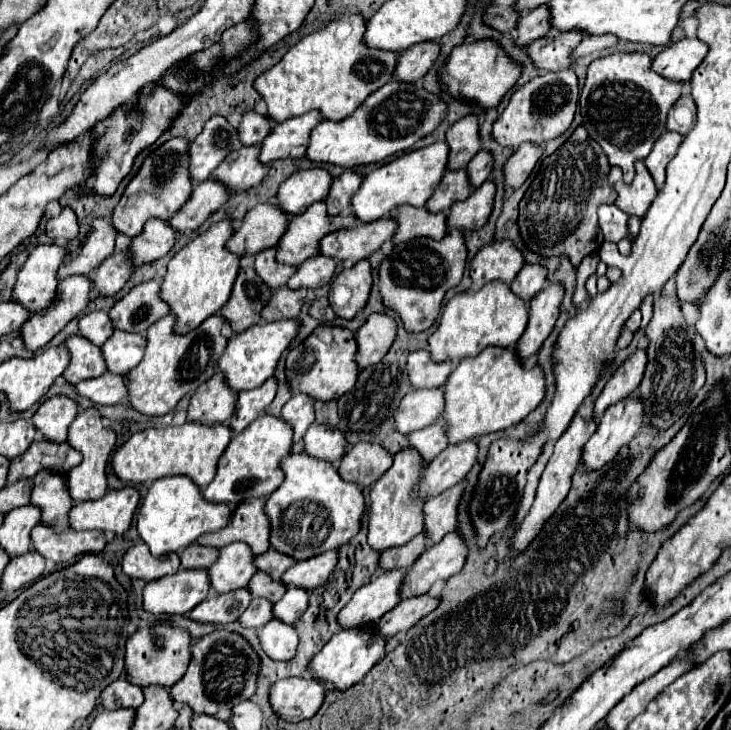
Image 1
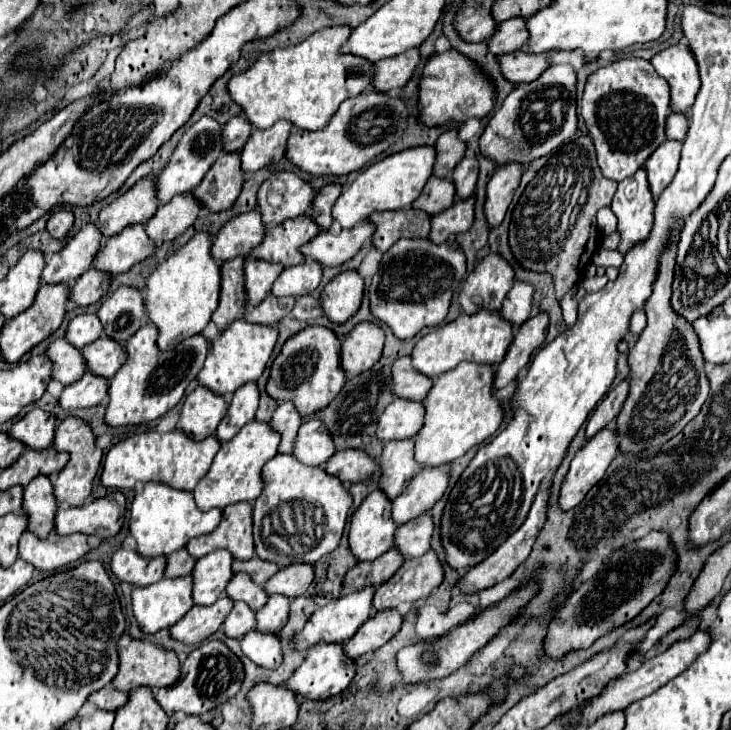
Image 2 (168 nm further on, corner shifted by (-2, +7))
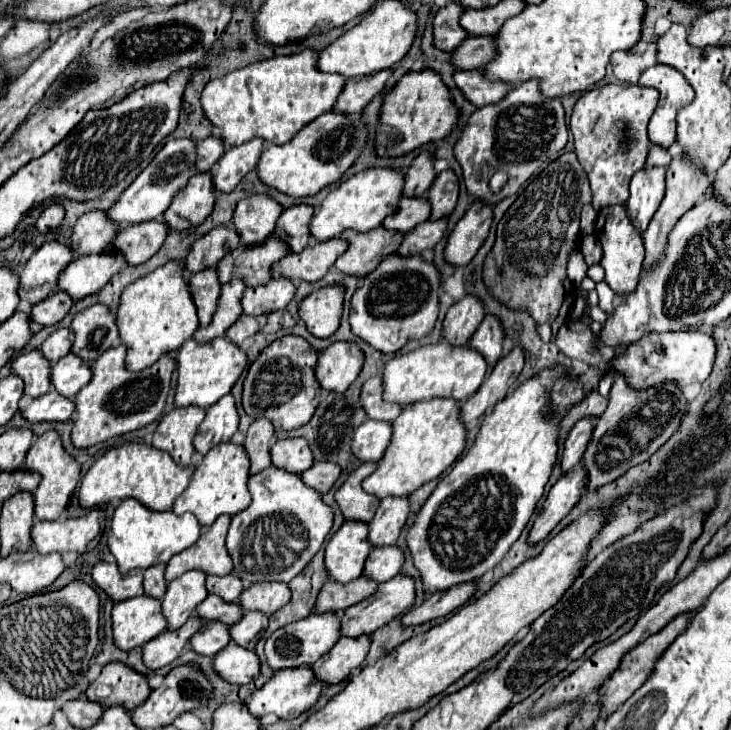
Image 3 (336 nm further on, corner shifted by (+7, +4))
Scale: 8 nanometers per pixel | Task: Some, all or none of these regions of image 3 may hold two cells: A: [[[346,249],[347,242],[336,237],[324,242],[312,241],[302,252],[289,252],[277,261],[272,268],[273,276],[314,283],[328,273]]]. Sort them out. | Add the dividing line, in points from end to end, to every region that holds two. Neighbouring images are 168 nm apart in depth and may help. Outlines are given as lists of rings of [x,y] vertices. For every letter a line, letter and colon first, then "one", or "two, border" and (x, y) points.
A: one

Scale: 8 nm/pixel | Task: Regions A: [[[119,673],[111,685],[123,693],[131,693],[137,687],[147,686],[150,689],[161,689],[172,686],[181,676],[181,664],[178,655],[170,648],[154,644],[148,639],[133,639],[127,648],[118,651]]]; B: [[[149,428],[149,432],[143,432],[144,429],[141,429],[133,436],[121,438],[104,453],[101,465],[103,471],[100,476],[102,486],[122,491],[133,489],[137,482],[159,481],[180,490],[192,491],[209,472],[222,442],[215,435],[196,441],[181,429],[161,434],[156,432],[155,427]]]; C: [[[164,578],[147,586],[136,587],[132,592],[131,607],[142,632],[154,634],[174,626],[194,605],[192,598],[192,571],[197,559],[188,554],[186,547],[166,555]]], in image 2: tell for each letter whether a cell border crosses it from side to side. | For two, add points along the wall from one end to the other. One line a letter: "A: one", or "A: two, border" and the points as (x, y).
A: one
B: one
C: two, border (191, 574), (177, 577), (164, 577)

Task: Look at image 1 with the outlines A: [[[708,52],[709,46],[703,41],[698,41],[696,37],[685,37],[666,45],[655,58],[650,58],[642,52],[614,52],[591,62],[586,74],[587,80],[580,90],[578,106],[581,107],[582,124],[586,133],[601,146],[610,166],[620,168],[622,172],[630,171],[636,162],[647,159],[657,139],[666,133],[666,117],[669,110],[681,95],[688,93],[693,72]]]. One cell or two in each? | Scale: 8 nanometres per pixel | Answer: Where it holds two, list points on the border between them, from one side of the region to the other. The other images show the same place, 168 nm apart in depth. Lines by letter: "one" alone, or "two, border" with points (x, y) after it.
A: two, border (652, 58), (651, 67), (656, 72), (671, 80), (688, 84)

